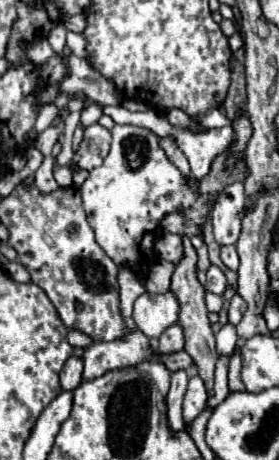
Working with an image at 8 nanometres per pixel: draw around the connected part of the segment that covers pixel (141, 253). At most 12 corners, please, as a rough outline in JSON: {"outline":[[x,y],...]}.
{"outline":[[112,129],[82,185],[98,245],[142,281],[168,213],[198,201],[158,145]]}

